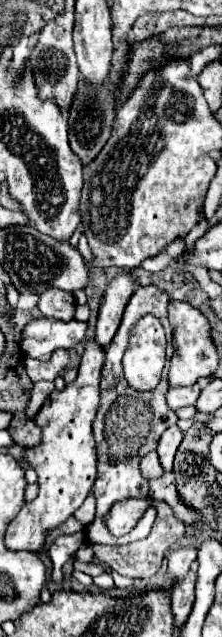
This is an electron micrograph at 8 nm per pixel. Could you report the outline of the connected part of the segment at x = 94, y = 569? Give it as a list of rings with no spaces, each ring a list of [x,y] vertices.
[[[74,561],[74,569],[86,573],[90,577],[96,577],[96,575],[104,573],[104,567],[100,563],[80,563],[80,561]]]

